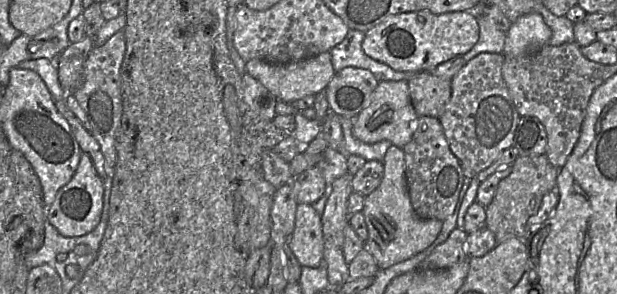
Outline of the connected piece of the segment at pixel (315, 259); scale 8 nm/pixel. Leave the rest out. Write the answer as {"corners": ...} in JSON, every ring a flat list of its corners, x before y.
{"corners":[[297,204,289,247,302,267,323,266,324,241,320,215,313,205]]}

